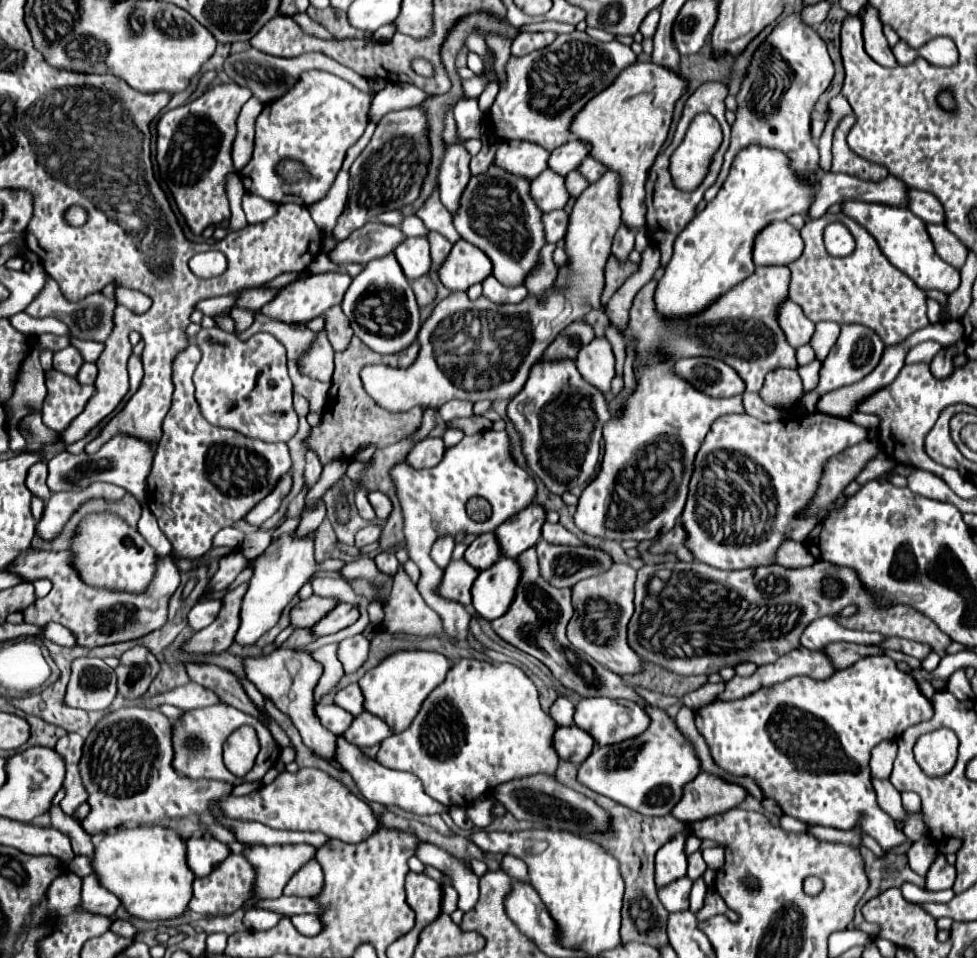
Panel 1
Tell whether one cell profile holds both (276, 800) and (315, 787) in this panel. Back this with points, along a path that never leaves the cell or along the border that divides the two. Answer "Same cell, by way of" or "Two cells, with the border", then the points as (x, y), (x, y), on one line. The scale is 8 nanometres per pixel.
Same cell, by way of (292, 795)

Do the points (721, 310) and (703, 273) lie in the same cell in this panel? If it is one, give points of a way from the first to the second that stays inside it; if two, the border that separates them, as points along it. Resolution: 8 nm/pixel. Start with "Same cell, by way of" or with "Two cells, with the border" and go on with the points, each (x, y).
Two cells, with the border (665, 320), (688, 320), (698, 316), (709, 308), (711, 304), (714, 304), (724, 293), (732, 290), (737, 284), (744, 282), (755, 272), (756, 267)

